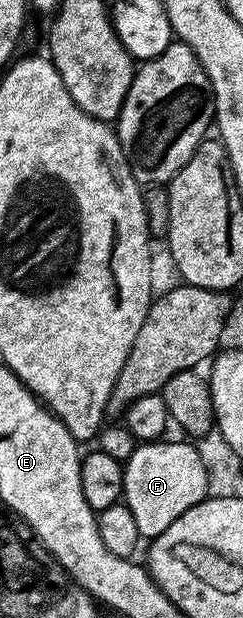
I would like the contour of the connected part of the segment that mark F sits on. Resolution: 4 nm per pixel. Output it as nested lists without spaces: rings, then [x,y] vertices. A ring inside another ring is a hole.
[[[143,442],[139,449],[122,465],[122,499],[137,522],[140,537],[159,536],[185,510],[208,499],[207,475],[199,457],[199,449],[191,444],[163,444],[164,442]]]

